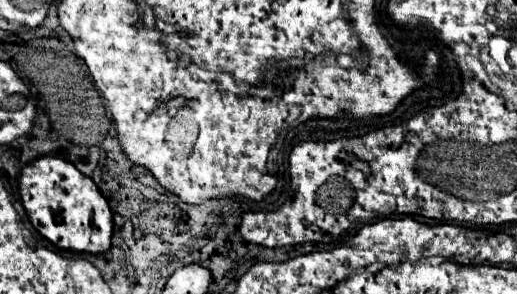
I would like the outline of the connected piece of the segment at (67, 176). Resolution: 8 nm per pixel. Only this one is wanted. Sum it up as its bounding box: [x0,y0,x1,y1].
[20,155,114,255]

